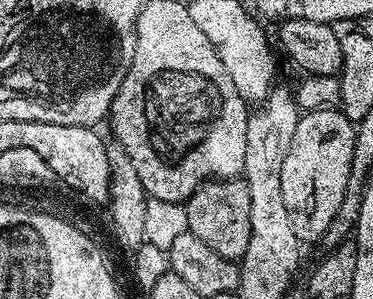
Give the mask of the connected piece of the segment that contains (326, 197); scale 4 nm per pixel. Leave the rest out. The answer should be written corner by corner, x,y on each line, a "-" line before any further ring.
339,108
310,111
294,127
294,140
282,162
282,200
290,214
294,235
302,243
319,242
326,235
350,183
354,163
356,125

